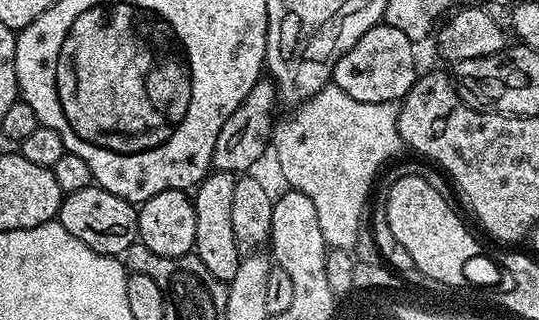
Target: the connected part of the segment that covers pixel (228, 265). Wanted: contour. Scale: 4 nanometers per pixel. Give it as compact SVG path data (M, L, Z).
M210 172L196 186L192 194L195 207L195 255L215 275L215 279L230 282L235 279L235 271L239 271L239 263L243 254L235 243L235 230L231 227L231 203L235 199L235 183L237 177L232 173Z

